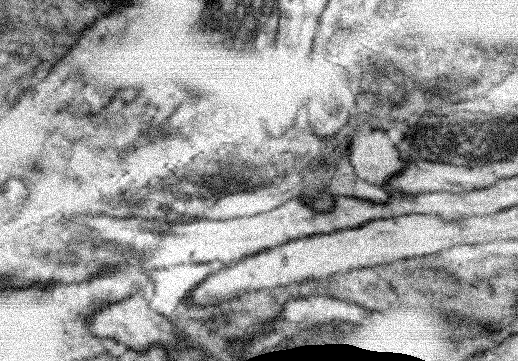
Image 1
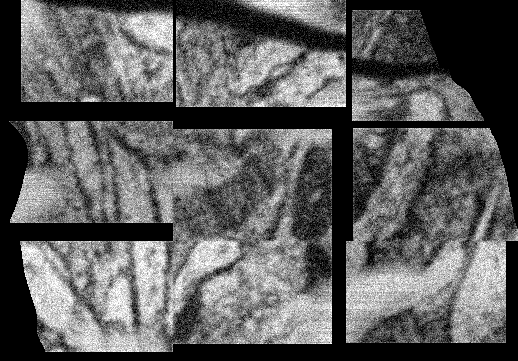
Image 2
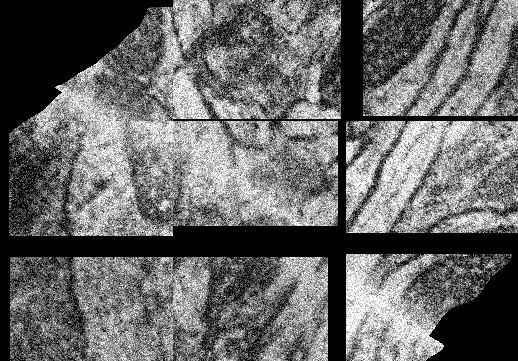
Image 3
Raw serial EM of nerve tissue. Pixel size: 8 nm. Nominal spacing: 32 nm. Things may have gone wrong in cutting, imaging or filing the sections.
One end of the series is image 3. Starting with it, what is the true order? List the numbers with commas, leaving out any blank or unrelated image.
3, 1, 2

